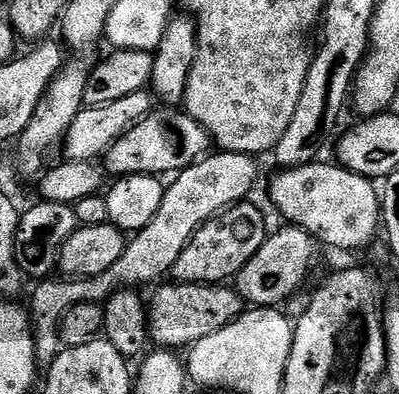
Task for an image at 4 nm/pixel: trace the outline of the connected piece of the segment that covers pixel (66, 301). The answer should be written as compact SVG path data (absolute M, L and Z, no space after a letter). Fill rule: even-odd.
M213 151L199 159L189 168L175 173L173 184L164 190L162 206L158 214L150 218L150 226L135 233L125 243L122 258L97 276L83 278L48 278L37 283L32 292L30 319L32 334L36 340L36 358L40 362L50 362L58 351L58 329L64 313L79 304L95 304L110 299L115 292L139 289L139 284L152 284L163 281L178 262L182 250L194 238L194 234L207 220L212 220L220 212L247 201L256 184L257 161L246 154L237 152ZM163 276L165 276L163 278ZM155 280L160 280L156 281Z

